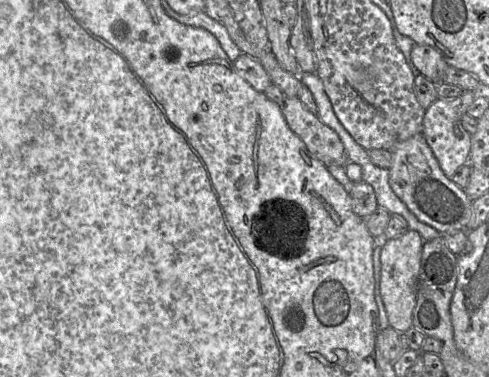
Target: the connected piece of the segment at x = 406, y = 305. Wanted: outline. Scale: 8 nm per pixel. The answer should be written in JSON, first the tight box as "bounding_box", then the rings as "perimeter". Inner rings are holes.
{"bounding_box":[380,230,425,333],"perimeter":[[[414,230],[384,242],[380,255],[380,295],[389,325],[399,333],[412,327],[413,309],[416,303],[417,279],[420,271],[422,246],[425,241]]]}

